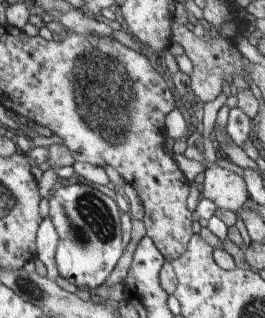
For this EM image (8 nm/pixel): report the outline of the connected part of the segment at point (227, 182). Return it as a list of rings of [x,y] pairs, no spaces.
[[[214,164],[205,170],[204,176],[204,190],[201,196],[212,200],[217,208],[232,210],[236,213],[248,200],[246,182],[240,174]]]

